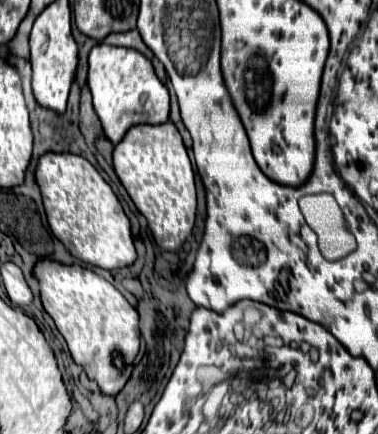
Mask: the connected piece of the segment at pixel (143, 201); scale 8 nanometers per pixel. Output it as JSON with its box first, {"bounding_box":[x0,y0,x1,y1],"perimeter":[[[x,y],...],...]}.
{"bounding_box":[112,122,196,252],"perimeter":[[[164,122],[158,126],[138,124],[130,128],[114,146],[112,164],[138,212],[148,220],[156,244],[170,252],[178,250],[194,228],[196,188],[192,162],[176,126]]]}

